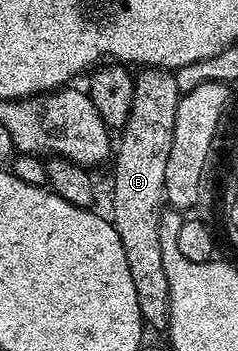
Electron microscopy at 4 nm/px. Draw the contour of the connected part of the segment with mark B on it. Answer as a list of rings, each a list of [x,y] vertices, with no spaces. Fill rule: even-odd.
[[[146,67],[136,72],[133,80],[135,85],[135,101],[131,103],[131,113],[125,122],[123,130],[120,132],[121,144],[116,144],[115,159],[117,155],[117,164],[113,167],[113,215],[111,222],[113,228],[119,233],[123,241],[123,253],[127,253],[127,269],[131,269],[131,281],[135,281],[135,293],[139,297],[139,309],[141,310],[142,320],[153,327],[164,328],[169,321],[169,286],[167,285],[167,273],[163,273],[163,249],[161,248],[161,238],[159,237],[159,225],[161,224],[161,212],[166,206],[165,197],[165,174],[167,173],[167,161],[171,157],[171,140],[175,137],[175,109],[179,109],[182,91],[179,85],[175,85],[173,71],[163,67]]]

